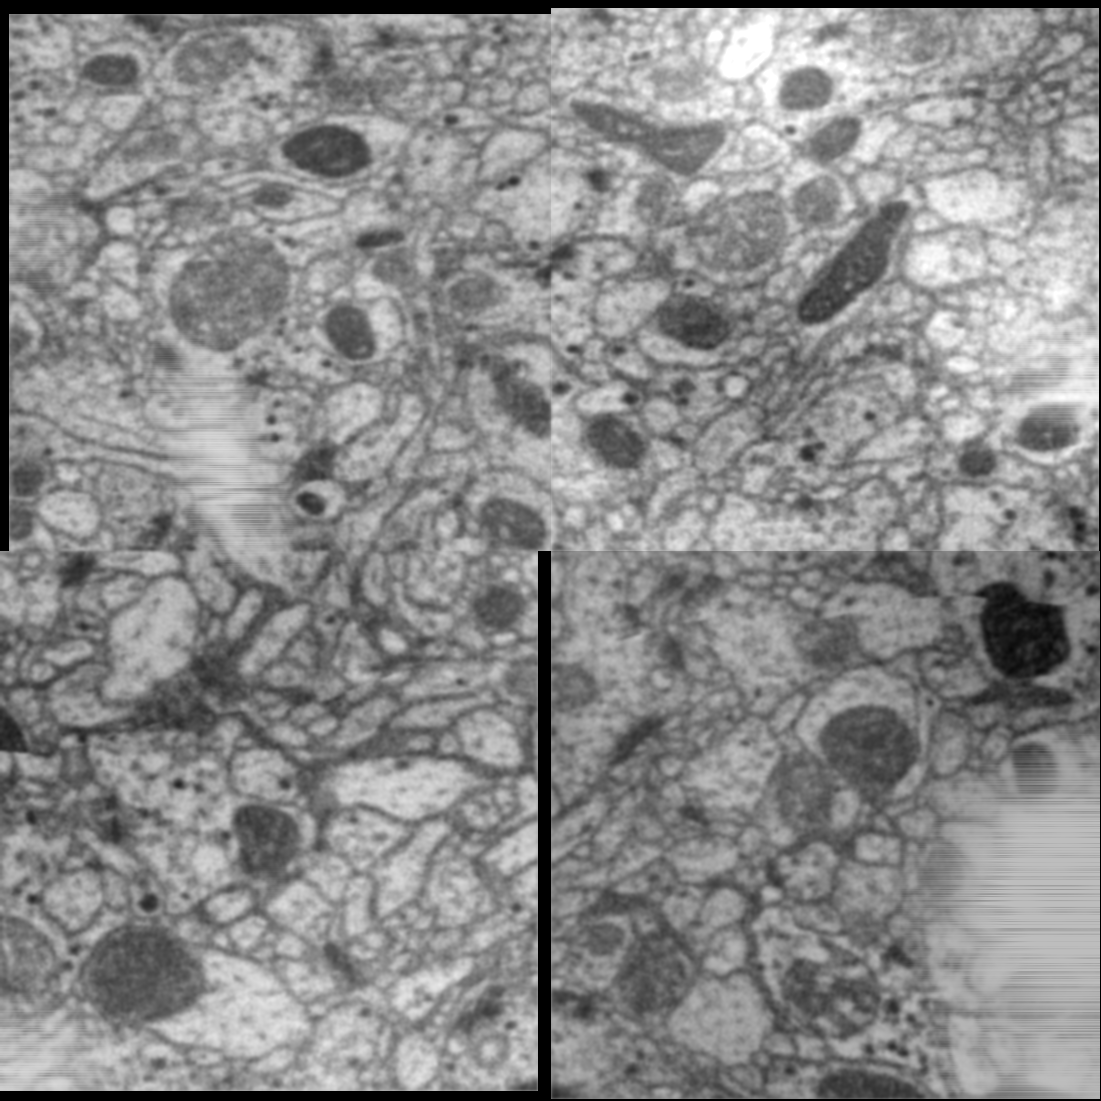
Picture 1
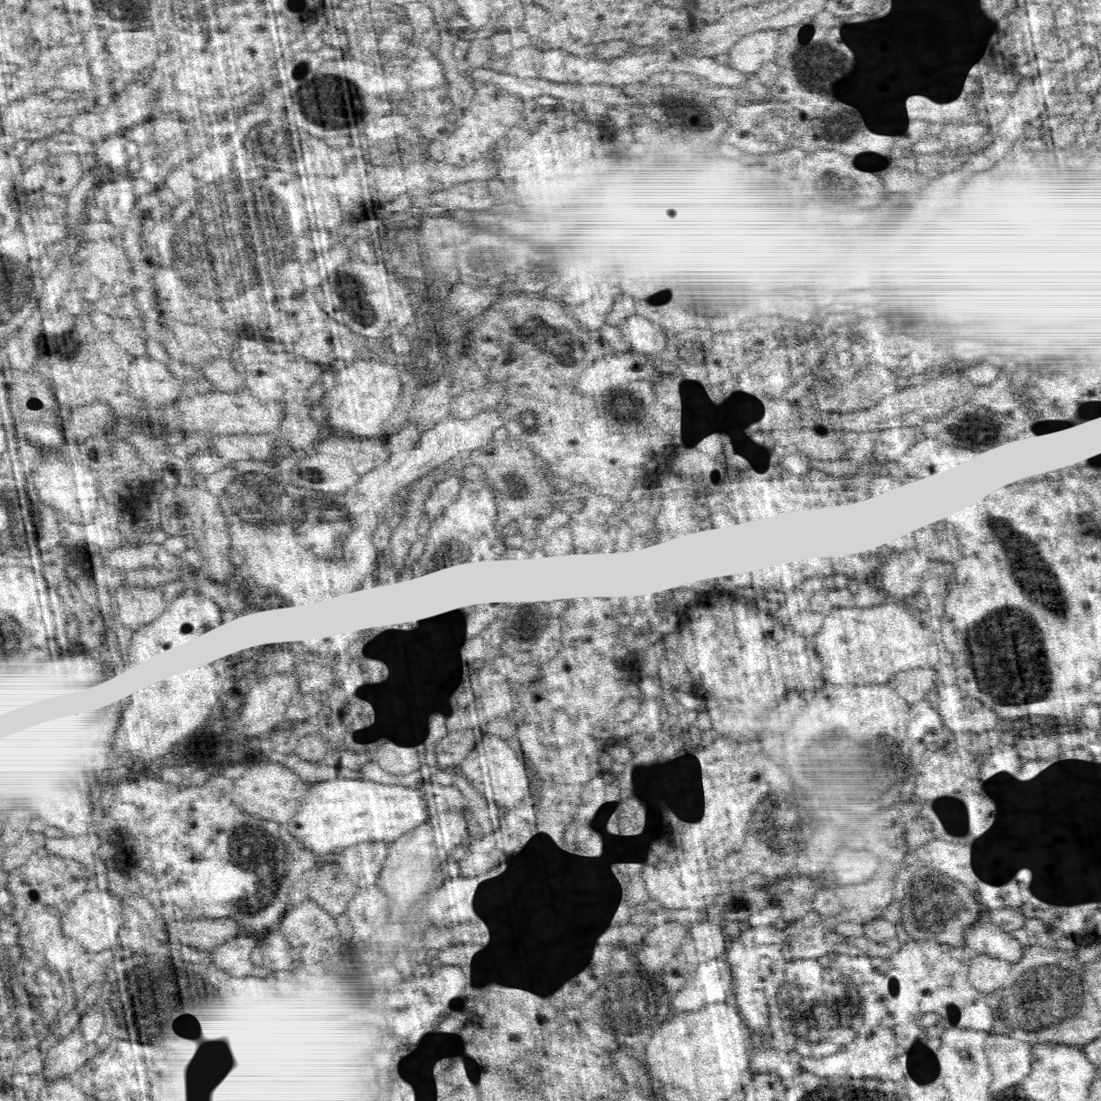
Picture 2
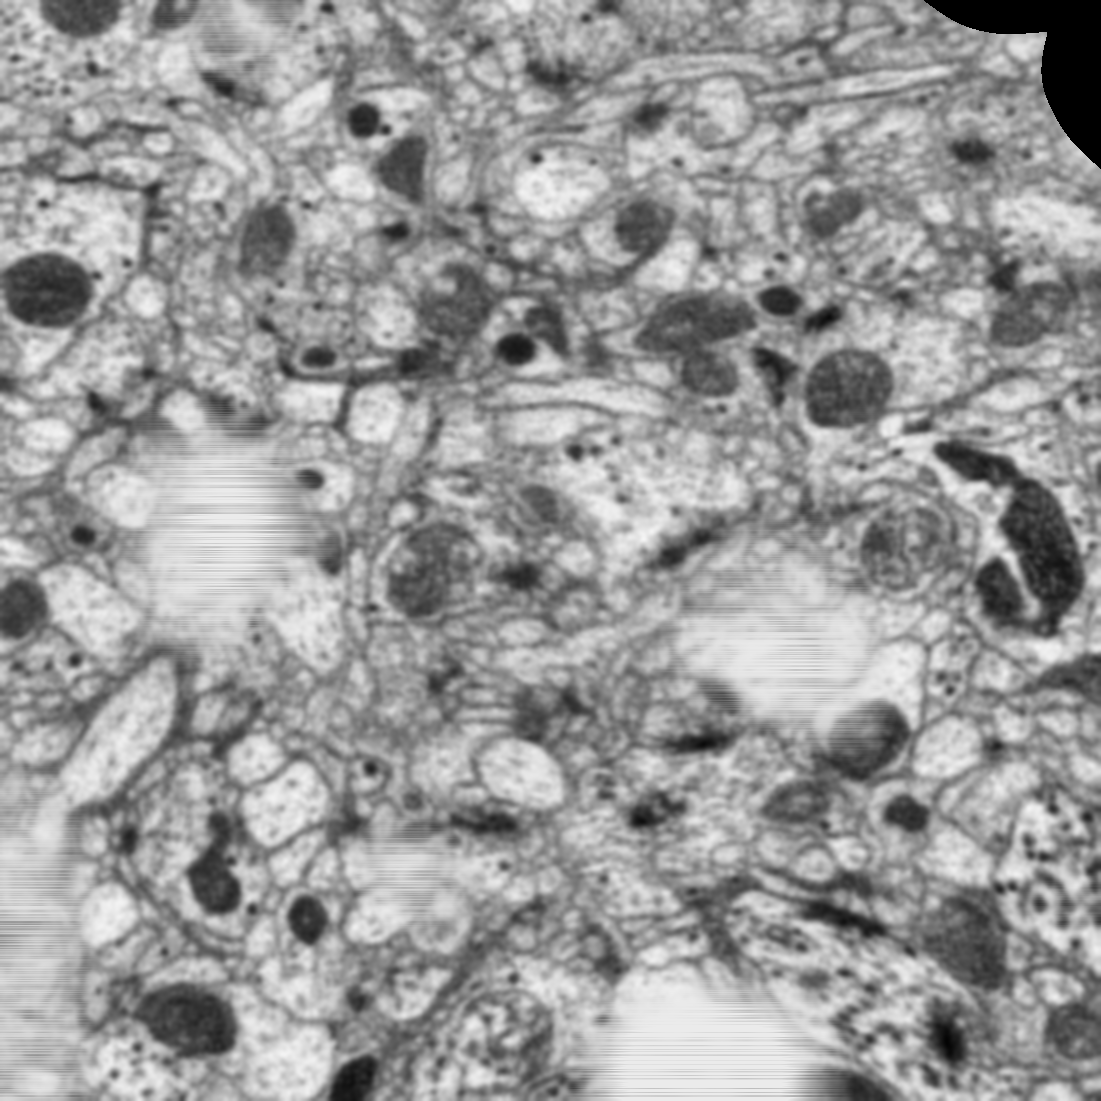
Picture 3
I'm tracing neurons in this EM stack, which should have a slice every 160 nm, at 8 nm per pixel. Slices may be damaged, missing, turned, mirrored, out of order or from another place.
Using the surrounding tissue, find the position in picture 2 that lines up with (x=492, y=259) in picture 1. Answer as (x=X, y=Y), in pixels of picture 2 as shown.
(x=493, y=227)

